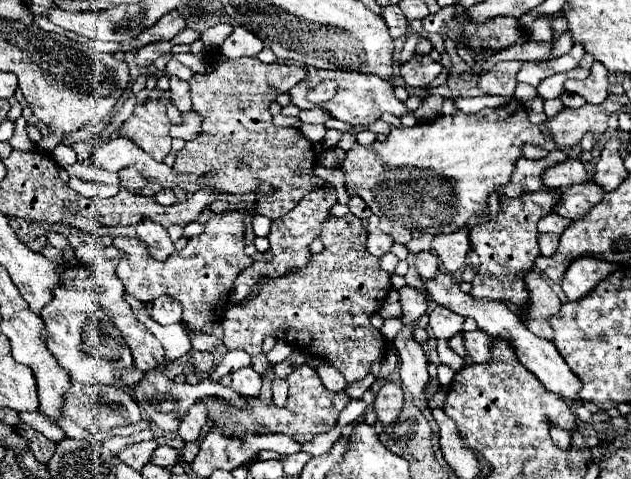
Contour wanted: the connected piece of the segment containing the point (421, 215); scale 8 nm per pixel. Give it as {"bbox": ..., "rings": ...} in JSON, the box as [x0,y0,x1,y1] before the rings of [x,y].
{"bbox":[339,105,547,243],"rings":[[[523,105],[481,109],[473,115],[457,111],[455,115],[441,115],[435,121],[417,123],[409,129],[391,127],[387,141],[383,143],[375,141],[369,147],[355,143],[339,169],[345,175],[347,193],[357,193],[369,205],[381,219],[383,231],[387,231],[393,241],[407,243],[421,235],[441,235],[465,227],[469,217],[485,209],[489,195],[509,183],[515,161],[521,157],[521,145],[527,141],[539,147],[545,147],[547,143],[539,125],[529,121]]]}

